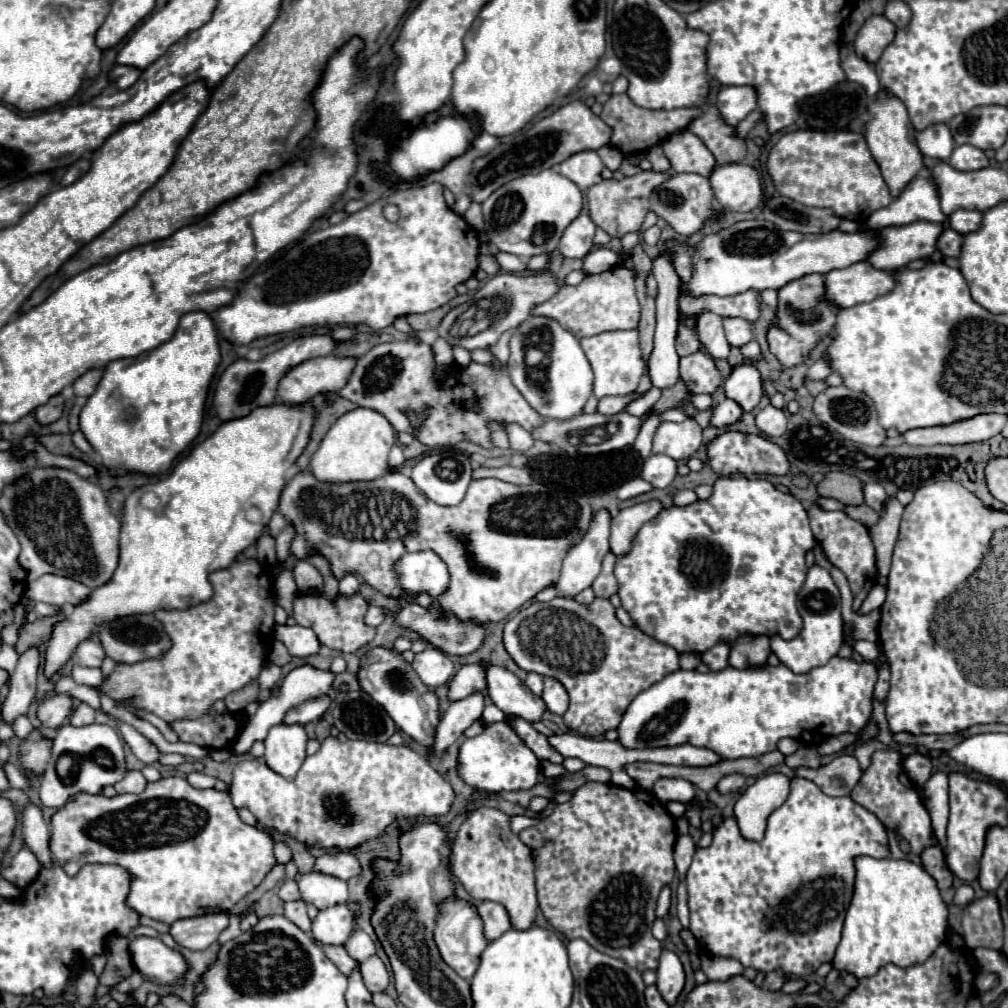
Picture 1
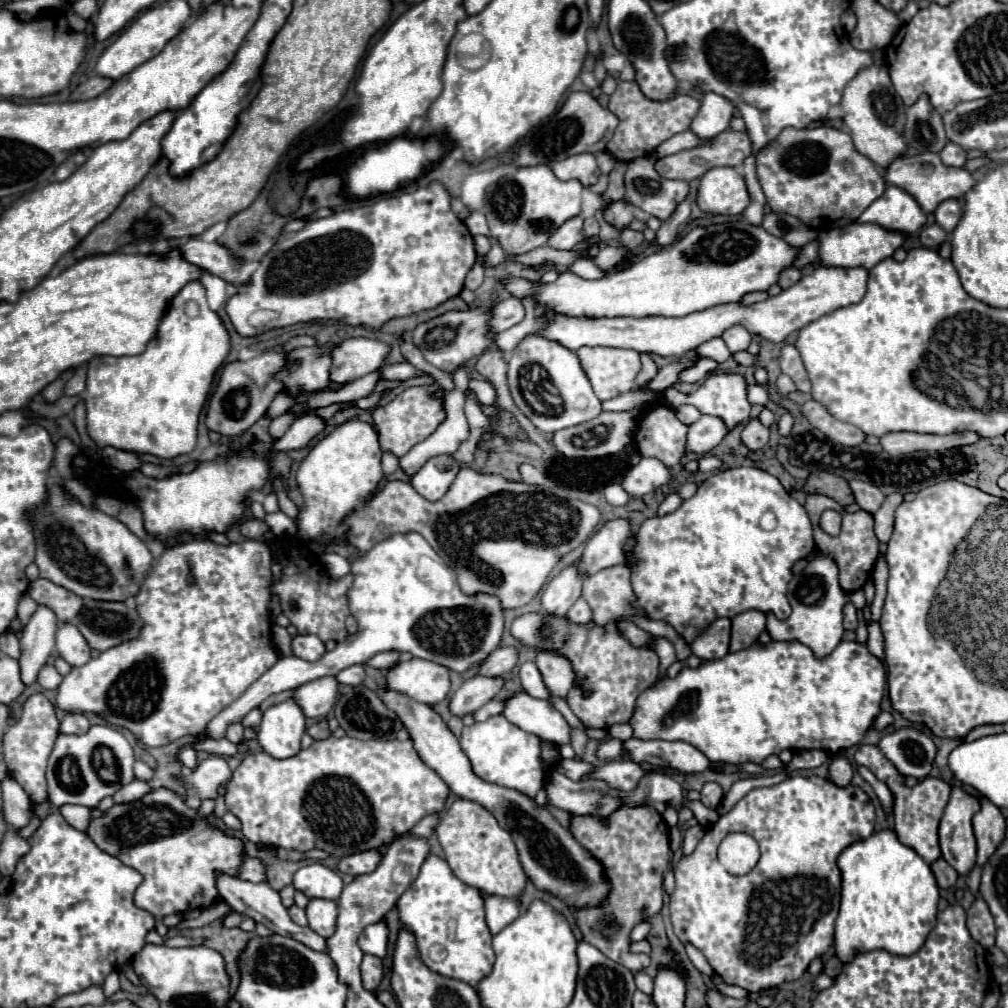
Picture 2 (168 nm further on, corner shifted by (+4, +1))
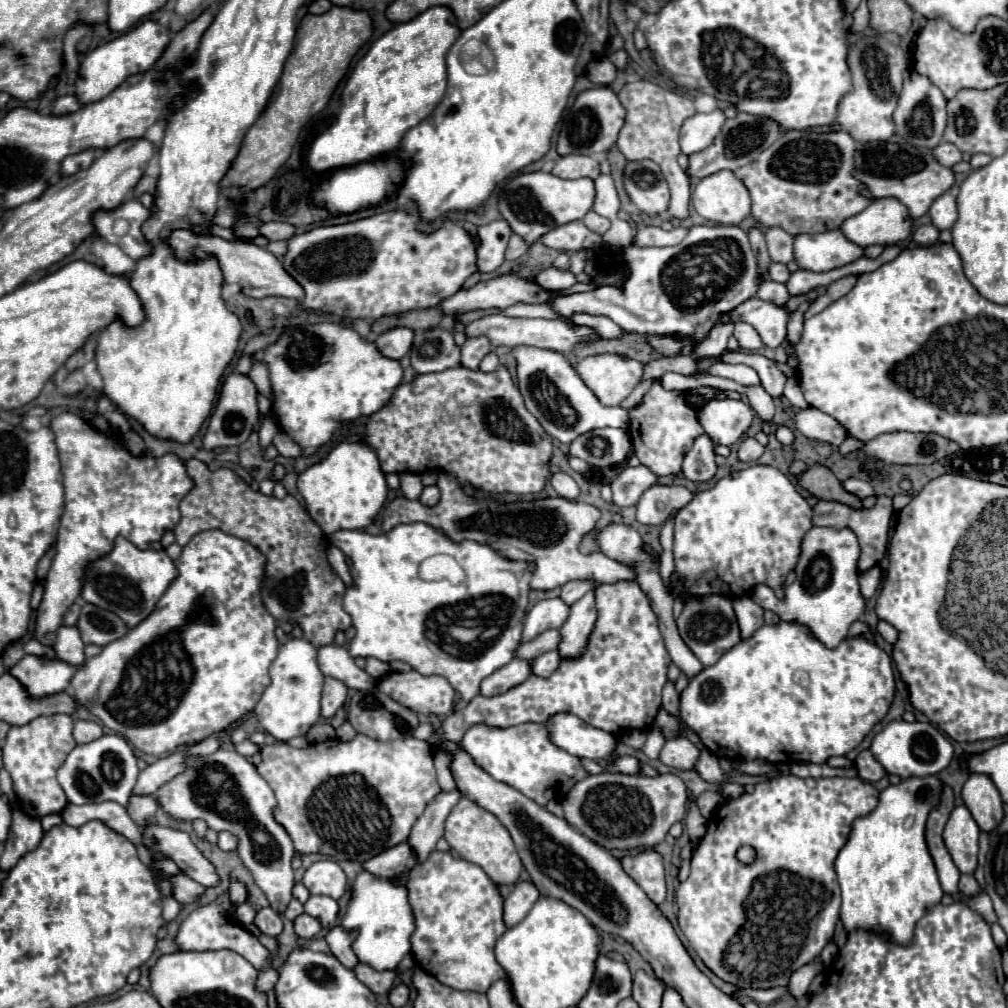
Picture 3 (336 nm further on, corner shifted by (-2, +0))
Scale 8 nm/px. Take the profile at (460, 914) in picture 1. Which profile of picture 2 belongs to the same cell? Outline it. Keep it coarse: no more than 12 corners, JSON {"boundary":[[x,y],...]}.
{"boundary":[[429,855],[397,901],[431,971],[477,987],[495,963],[483,895]]}

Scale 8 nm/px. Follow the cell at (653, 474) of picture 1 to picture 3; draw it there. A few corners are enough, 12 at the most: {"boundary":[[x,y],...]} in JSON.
{"boundary":[[647,466],[625,468],[613,482],[613,504],[633,506],[657,484]]}

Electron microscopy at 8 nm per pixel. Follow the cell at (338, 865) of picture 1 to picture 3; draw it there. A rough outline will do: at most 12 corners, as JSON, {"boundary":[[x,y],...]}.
{"boundary":[[405,842],[363,862],[369,874],[399,876],[417,866]]}

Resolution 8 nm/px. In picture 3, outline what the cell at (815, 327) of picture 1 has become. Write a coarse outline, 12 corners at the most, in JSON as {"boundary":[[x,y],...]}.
{"boundary":[[785,264],[769,266],[769,278],[775,282],[787,282],[791,272]]}

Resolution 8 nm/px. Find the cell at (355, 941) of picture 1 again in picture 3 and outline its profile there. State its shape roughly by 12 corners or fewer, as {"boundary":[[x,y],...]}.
{"boundary":[[361,872],[343,914],[357,958],[395,970],[415,930],[407,888]]}

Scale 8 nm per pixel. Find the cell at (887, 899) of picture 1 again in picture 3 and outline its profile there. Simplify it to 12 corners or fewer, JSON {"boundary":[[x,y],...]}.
{"boundary":[[937,776],[855,820],[835,872],[841,922],[909,946],[943,898],[925,844]]}

